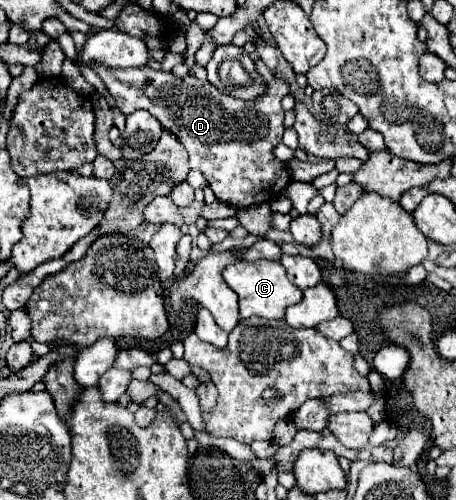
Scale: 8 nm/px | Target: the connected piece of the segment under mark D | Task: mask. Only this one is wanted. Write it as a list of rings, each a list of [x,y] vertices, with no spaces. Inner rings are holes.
[[[255,59],[255,69],[265,79],[265,93],[251,101],[229,97],[229,107],[224,94],[209,81],[197,81],[193,75],[181,79],[149,67],[129,71],[109,71],[101,67],[95,69],[95,73],[103,79],[123,115],[147,109],[165,129],[171,129],[179,141],[183,141],[189,151],[189,167],[205,175],[219,201],[235,207],[251,207],[273,201],[291,179],[287,165],[273,159],[273,149],[281,143],[285,131],[281,99],[289,93],[289,87],[285,81],[275,79],[263,61]]]

